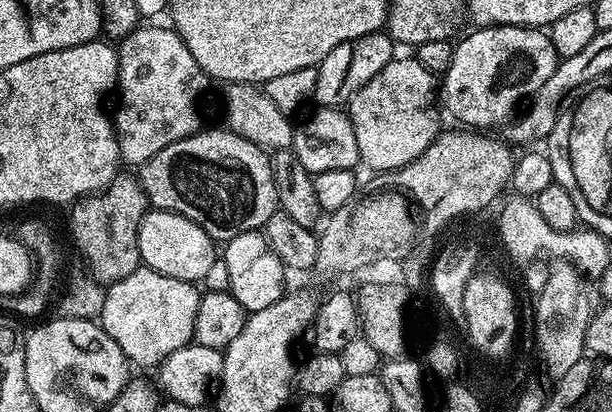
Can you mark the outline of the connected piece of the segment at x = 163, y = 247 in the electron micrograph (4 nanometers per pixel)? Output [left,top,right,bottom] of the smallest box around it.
[138,208,216,282]

